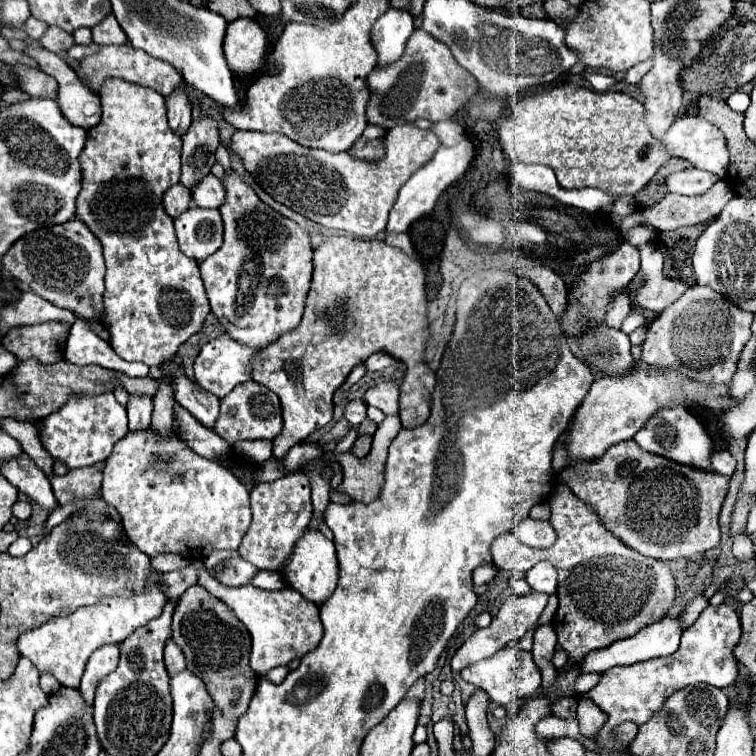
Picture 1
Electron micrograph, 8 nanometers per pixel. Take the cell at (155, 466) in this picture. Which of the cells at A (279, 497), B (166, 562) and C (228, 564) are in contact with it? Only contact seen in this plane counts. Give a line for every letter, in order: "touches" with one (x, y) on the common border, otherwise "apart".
A: touches (250, 521)
B: touches (173, 553)
C: touches (219, 550)

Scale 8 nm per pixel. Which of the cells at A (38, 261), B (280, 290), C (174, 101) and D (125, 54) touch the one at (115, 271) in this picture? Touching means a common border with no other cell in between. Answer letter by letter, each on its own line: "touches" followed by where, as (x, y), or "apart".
A: touches (104, 262)
B: touches (204, 287)
C: touches (167, 121)
D: touches (133, 83)

